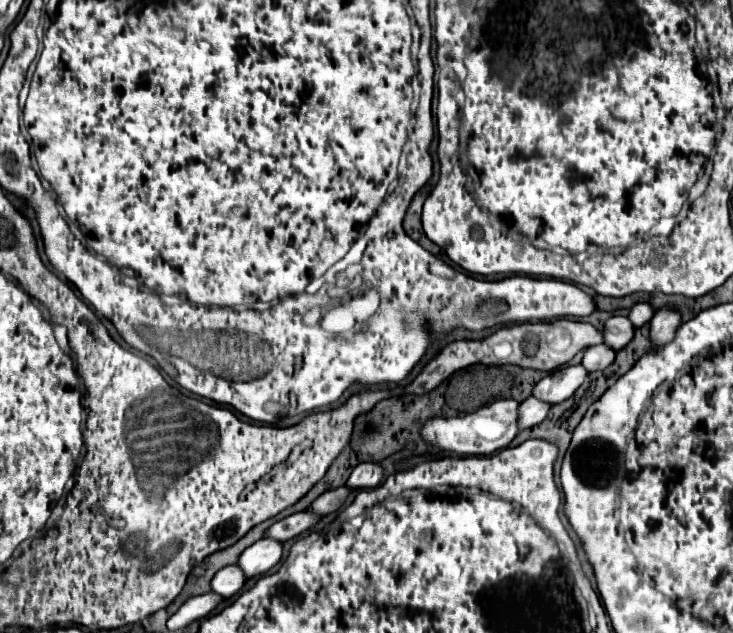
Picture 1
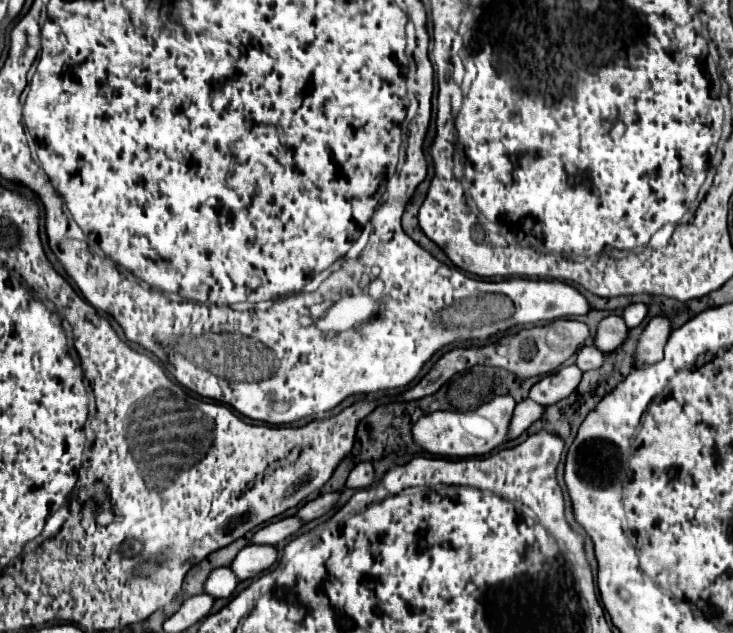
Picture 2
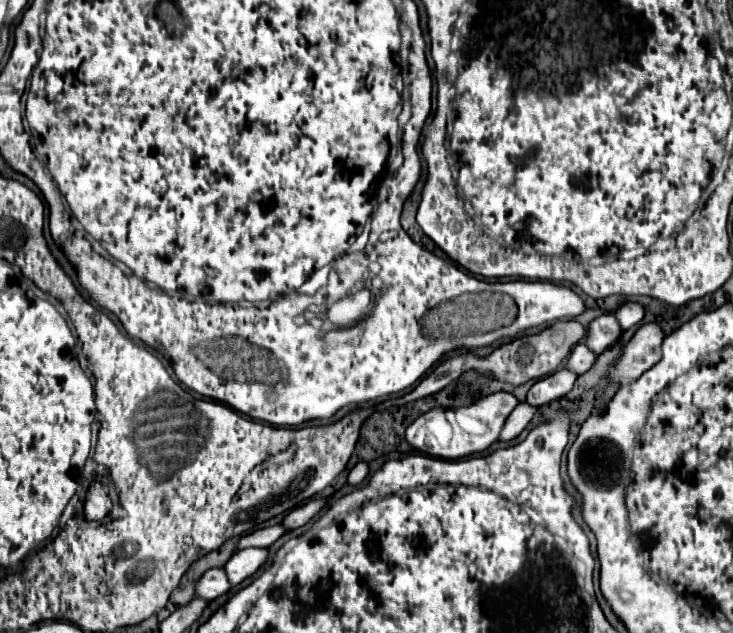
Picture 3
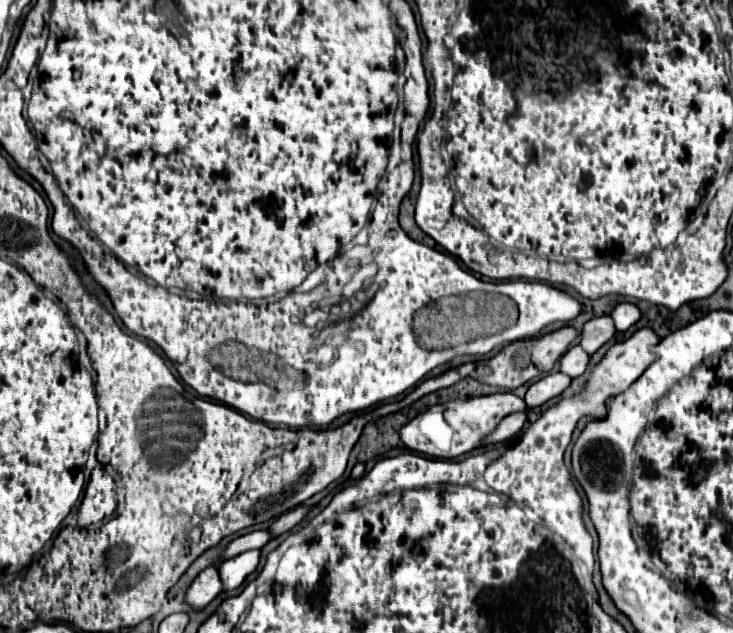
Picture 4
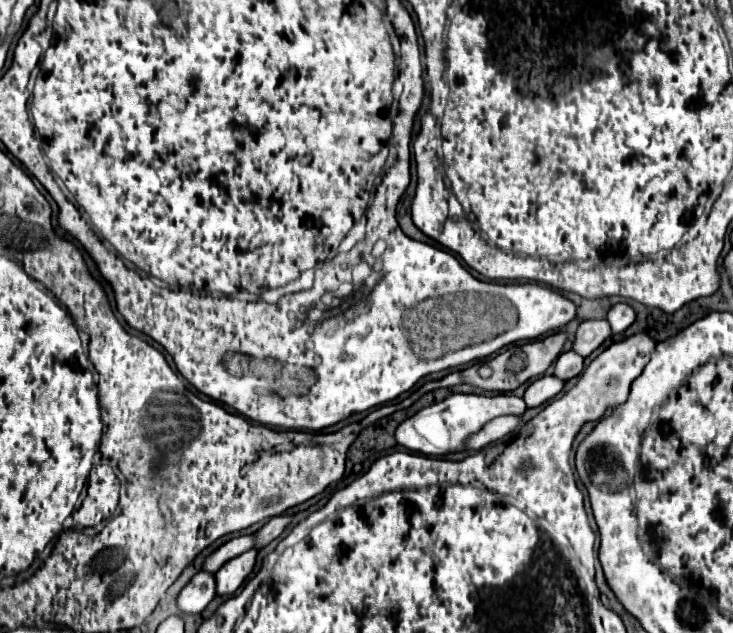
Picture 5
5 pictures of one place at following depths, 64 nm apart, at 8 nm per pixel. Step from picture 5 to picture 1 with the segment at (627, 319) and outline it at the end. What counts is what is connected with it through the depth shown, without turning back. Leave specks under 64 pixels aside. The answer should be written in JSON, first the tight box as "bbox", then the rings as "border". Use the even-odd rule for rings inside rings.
{"bbox":[628,302,654,328],"border":[[[644,302],[632,306],[632,310],[630,310],[630,314],[628,314],[628,318],[632,320],[632,324],[634,324],[636,328],[648,324],[648,322],[652,320],[652,316],[654,316],[654,308],[652,308],[650,304],[644,304]]]}

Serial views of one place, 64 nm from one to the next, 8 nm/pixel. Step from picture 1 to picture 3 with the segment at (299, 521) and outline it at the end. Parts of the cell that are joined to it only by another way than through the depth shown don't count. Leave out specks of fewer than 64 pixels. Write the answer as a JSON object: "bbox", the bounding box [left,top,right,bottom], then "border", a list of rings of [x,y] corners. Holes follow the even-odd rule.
{"bbox":[238,524,288,550],"border":[[[274,524],[274,526],[268,526],[268,528],[260,528],[260,530],[254,530],[246,536],[240,538],[238,542],[238,550],[242,548],[250,548],[250,546],[258,546],[258,548],[268,548],[272,546],[282,534],[286,534],[288,528],[284,528],[284,524]]]}

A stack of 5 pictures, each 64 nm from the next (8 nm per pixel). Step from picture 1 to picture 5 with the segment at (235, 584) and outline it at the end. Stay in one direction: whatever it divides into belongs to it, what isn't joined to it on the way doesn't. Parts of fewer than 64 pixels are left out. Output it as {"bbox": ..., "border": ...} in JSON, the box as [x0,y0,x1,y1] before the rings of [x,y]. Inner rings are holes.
{"bbox":[178,570,216,614],"border":[[[200,570],[180,592],[178,606],[184,614],[200,614],[214,596],[216,596],[214,574]]]}

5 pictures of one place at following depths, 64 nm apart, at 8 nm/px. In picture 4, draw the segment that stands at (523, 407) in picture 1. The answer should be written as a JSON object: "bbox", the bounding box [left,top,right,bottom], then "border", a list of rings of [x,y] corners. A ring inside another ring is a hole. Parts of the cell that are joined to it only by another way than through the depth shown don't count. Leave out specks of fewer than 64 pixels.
{"bbox":[484,410,528,444],"border":[[[528,410],[514,412],[514,414],[510,414],[510,416],[506,416],[506,418],[504,418],[504,420],[498,424],[496,432],[492,432],[492,436],[490,436],[490,438],[488,438],[484,444],[496,444],[496,442],[504,442],[504,440],[508,440],[508,438],[516,436],[516,434],[522,430],[522,426],[524,426],[526,418],[528,418]]]}

